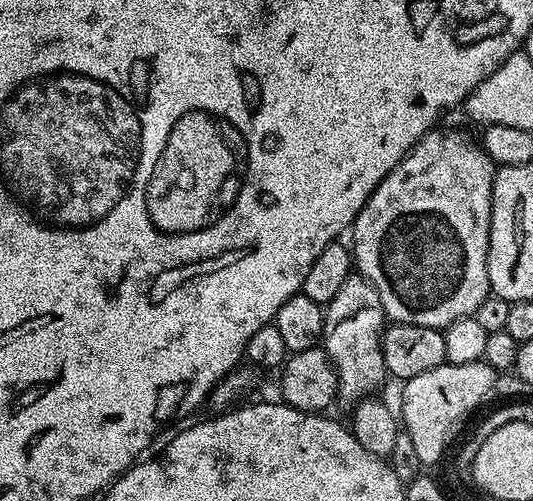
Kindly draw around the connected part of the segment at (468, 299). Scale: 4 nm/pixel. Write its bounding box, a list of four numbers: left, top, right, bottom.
[350,130,498,329]

